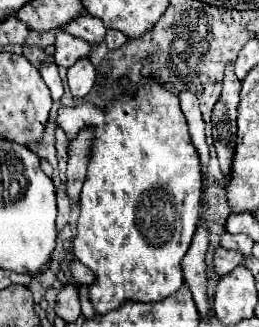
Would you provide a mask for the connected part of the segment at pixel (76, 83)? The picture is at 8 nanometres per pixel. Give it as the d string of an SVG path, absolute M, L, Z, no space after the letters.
M87 57L77 59L77 63L67 69L67 81L69 81L69 89L75 97L85 97L95 83L93 63Z

